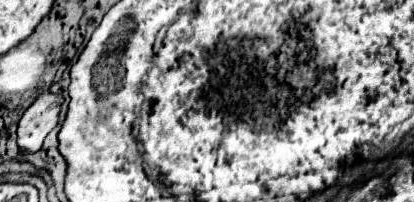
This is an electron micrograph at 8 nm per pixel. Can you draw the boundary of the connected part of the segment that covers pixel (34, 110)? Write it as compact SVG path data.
M43 92L23 112L17 128L17 144L23 152L37 152L43 146L45 136L57 126L63 96L55 92Z

